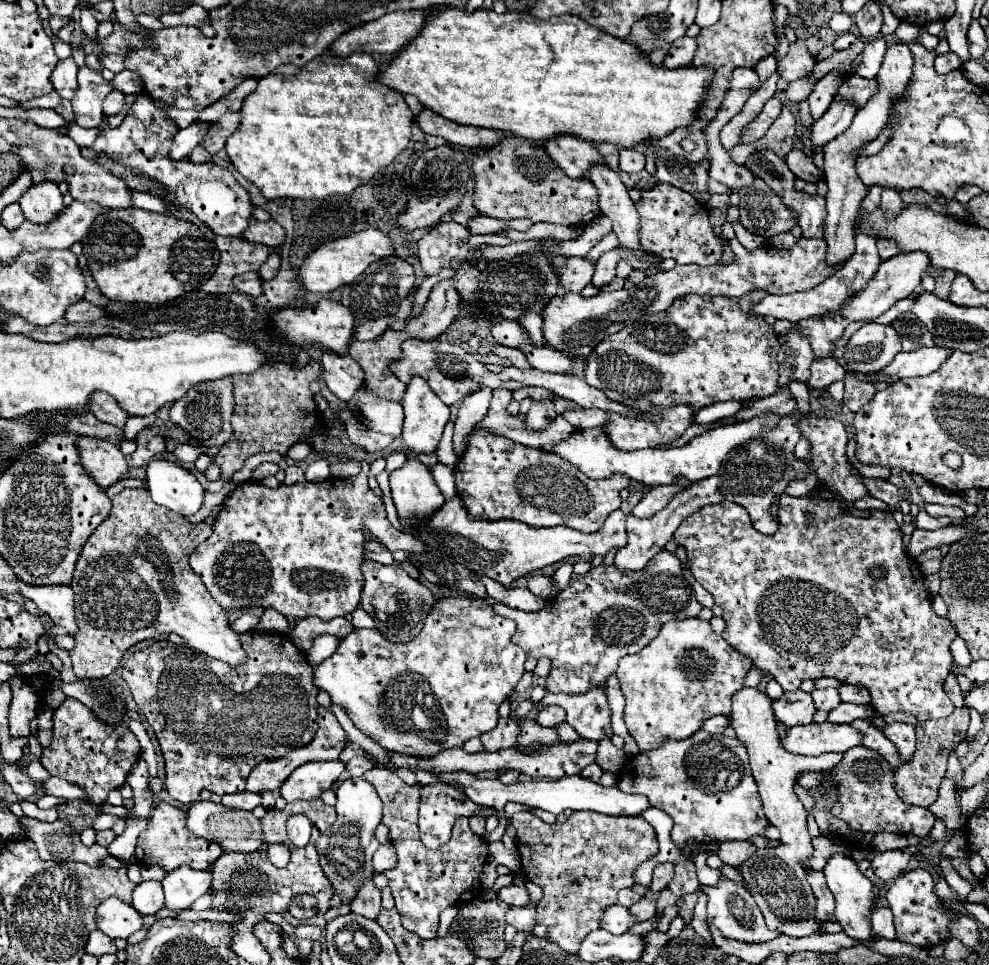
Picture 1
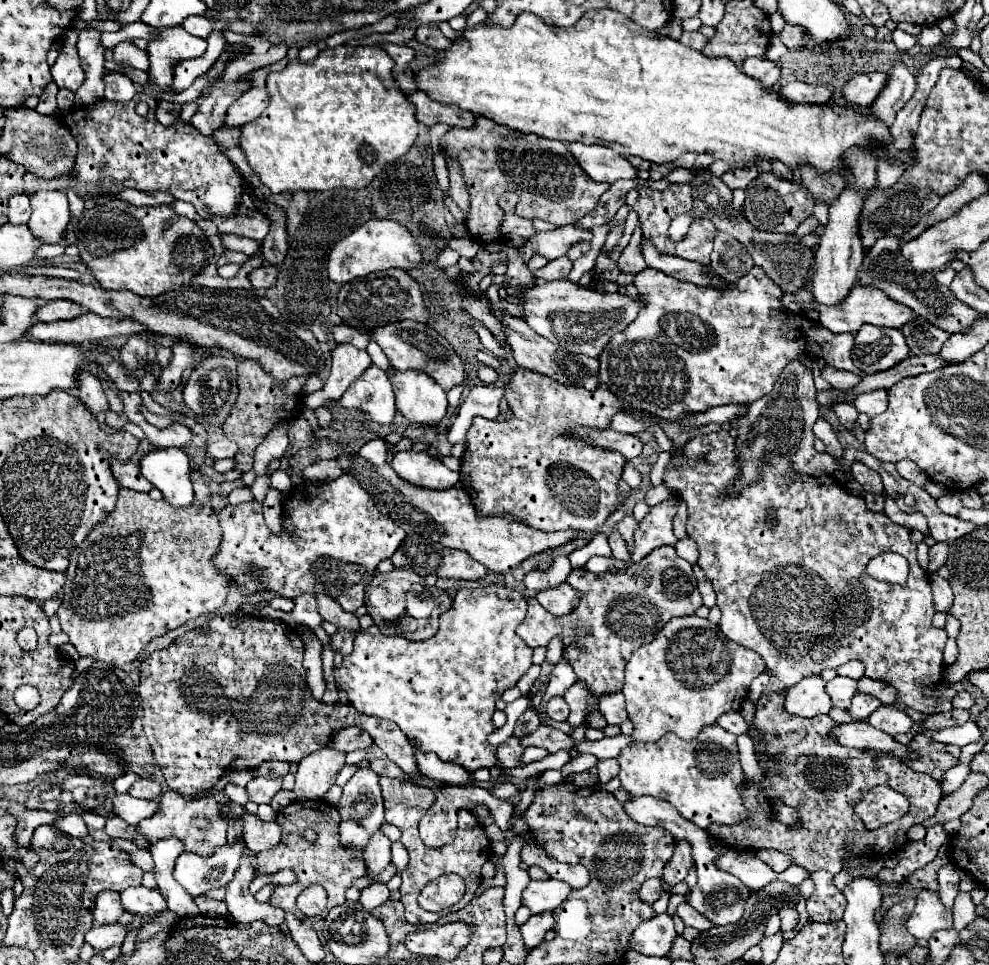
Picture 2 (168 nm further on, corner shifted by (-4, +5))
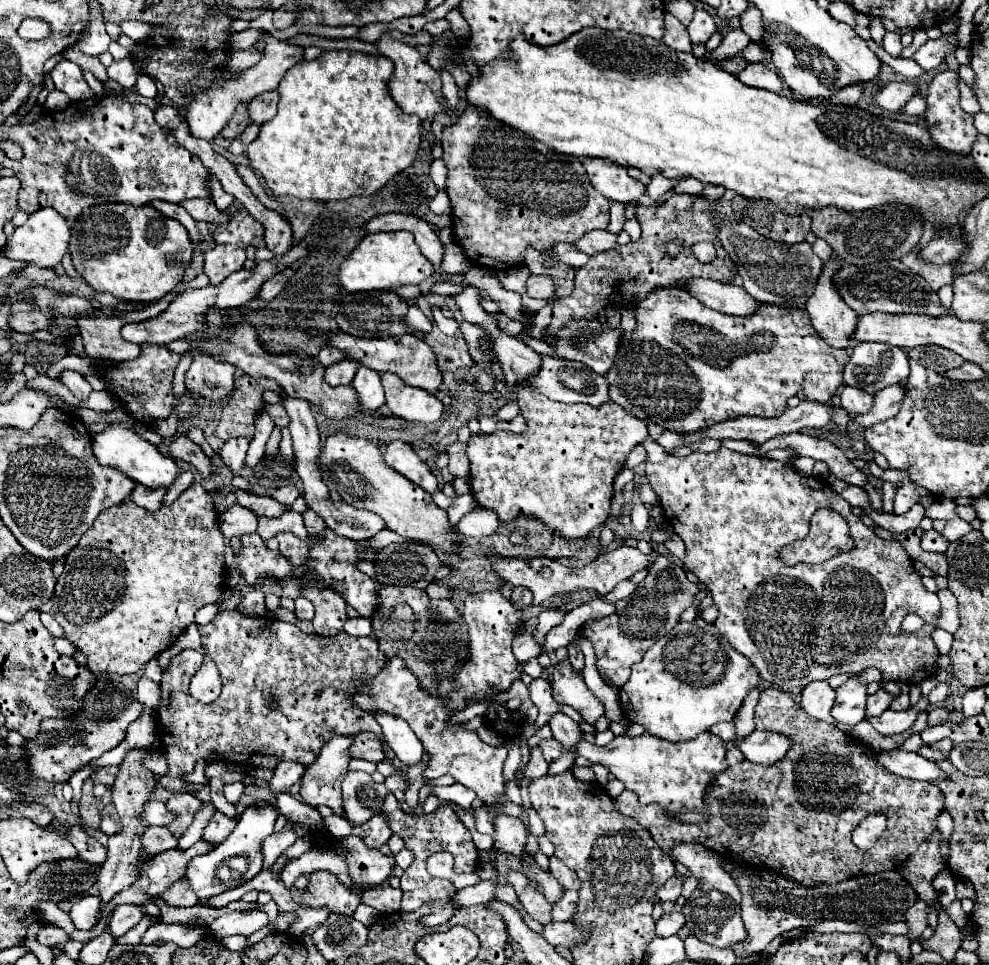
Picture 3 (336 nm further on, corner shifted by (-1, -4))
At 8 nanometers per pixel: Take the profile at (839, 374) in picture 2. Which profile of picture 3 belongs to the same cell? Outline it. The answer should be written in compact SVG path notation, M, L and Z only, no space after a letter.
M844 387L844 391L840 393L840 407L848 411L850 417L856 417L856 415L864 415L872 409L872 403L874 403L874 397L864 393L862 389L856 389L856 387Z

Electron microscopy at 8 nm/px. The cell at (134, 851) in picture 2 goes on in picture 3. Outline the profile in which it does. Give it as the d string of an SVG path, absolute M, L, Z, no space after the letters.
M184 879L180 883L174 883L164 895L162 899L168 903L168 905L176 905L176 907L192 907L192 905L198 905L200 899L196 897L196 893L190 889L190 883Z

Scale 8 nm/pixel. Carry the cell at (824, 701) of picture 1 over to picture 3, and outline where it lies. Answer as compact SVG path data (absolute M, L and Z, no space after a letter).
M852 675L842 687L836 689L836 703L832 707L832 717L836 721L856 725L866 719L866 685Z

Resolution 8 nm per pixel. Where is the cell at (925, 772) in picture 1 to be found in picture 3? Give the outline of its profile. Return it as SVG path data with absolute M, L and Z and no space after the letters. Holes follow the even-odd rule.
M772 687L764 689L756 705L754 721L756 729L784 733L794 739L794 745L788 751L786 759L774 767L742 761L740 765L734 765L734 769L728 767L724 773L718 773L718 777L708 787L708 793L704 793L704 803L708 803L708 821L702 821L700 825L684 825L680 821L672 821L672 817L668 817L660 805L640 805L638 797L632 791L624 791L614 799L616 809L646 827L658 847L668 855L672 853L672 845L700 843L716 851L722 859L746 863L752 869L766 869L782 877L788 875L802 885L836 883L860 875L860 871L882 873L888 869L900 869L902 863L906 863L908 857L918 849L918 845L930 839L930 835L936 831L936 817L944 811L944 795L936 785L910 781L888 773L888 769L884 769L874 755L864 753L864 743L848 737L830 723L808 717L788 693ZM870 813L884 813L888 817L888 825L872 849L860 851L852 845L850 835L856 827L856 821L864 819Z

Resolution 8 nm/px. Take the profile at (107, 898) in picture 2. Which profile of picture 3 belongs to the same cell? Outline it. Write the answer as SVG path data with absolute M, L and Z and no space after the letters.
M84 895L72 905L68 915L70 915L76 929L92 929L96 925L98 909L100 909L100 897L98 895Z

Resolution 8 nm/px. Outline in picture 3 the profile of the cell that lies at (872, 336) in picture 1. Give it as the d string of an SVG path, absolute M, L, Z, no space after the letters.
M858 343L844 369L844 383L874 395L888 385L906 383L908 373L908 357L900 347Z

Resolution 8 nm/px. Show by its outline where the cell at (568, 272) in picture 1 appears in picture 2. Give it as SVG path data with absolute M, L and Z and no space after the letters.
M561 256L559 260L551 260L545 268L535 270L533 276L543 278L543 280L561 280L561 278L569 276L571 268L573 268L573 262L567 256Z

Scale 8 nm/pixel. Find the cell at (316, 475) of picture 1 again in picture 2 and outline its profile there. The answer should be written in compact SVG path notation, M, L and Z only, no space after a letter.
M337 344L333 350L333 366L331 374L327 378L325 385L318 391L309 394L304 398L306 410L303 417L308 421L314 433L319 429L319 424L315 416L315 410L323 406L326 400L332 398L338 400L343 396L343 392L371 366L371 358L365 350L359 350L351 344Z

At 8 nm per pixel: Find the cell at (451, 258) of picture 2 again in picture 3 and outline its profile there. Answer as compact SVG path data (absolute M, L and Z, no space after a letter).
M410 231L366 235L360 245L340 265L340 285L346 291L382 291L400 285L418 285L434 273L432 263L420 253Z

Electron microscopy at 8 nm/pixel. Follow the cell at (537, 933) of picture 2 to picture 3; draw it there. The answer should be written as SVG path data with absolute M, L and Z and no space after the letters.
M548 923L542 937L554 947L572 949L572 945L582 945L588 939L588 929L578 927L576 923Z

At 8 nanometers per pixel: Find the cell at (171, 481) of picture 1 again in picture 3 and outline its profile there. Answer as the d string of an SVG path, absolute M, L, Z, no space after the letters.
M122 421L108 423L108 427L102 433L94 435L92 451L94 451L100 465L116 467L122 473L126 473L132 481L146 485L146 487L152 487L152 489L154 487L170 487L172 481L178 477L176 461L170 457L164 457L152 443L142 439L134 431L134 423L122 423Z

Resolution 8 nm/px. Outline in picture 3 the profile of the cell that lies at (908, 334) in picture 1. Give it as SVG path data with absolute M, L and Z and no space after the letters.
M924 345L924 347L914 347L908 349L908 355L916 361L920 361L926 369L944 373L950 369L956 369L964 363L962 357L958 357L956 353L944 349L944 347L936 347L936 345Z

